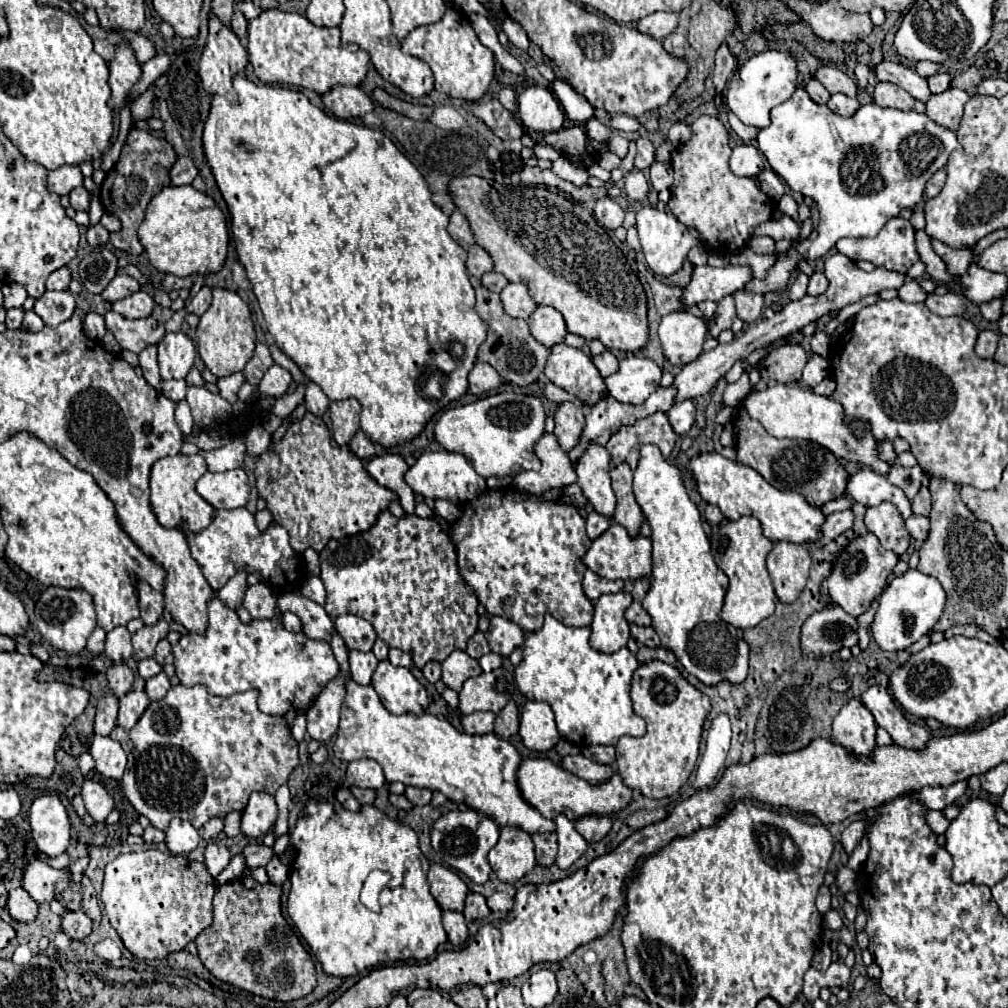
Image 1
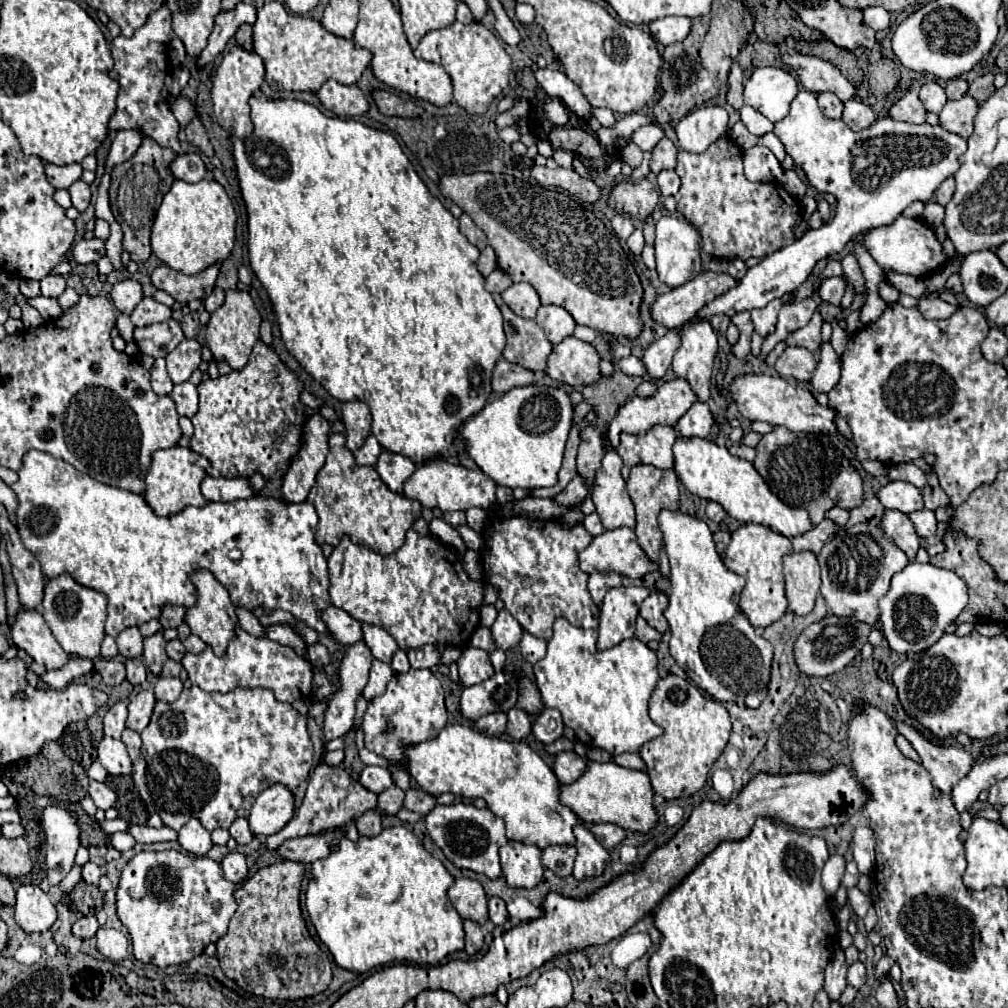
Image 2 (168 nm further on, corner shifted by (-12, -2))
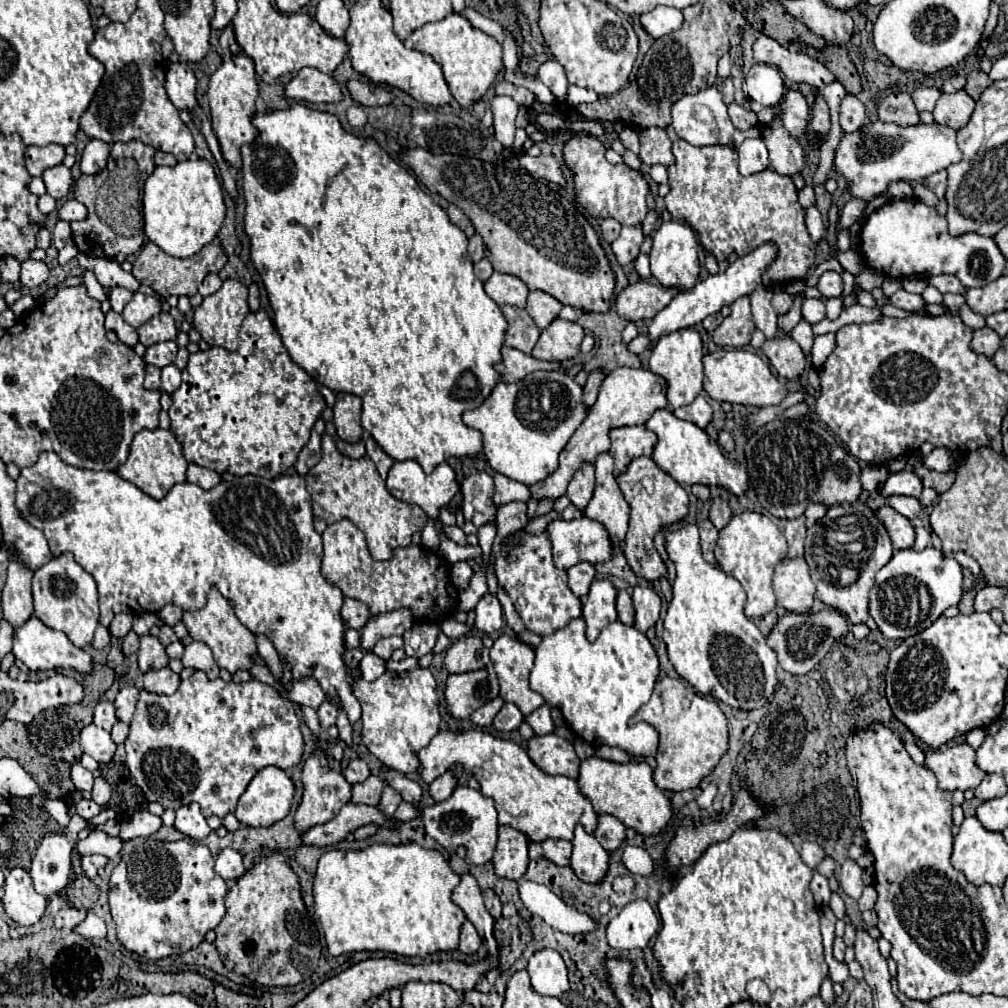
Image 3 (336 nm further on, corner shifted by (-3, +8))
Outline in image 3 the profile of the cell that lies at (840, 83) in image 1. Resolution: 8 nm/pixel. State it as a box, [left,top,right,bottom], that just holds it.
[752,35,836,87]

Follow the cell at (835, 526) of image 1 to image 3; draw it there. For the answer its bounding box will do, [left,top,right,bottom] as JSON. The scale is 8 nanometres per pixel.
[784,517,806,557]

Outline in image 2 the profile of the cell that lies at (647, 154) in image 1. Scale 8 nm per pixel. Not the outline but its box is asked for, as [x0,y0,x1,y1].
[651,137,677,175]

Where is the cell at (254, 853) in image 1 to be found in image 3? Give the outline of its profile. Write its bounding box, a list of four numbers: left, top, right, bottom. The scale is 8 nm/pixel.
[302,803,394,847]

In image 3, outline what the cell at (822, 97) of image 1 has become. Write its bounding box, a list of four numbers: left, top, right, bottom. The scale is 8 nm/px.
[812,95,830,139]

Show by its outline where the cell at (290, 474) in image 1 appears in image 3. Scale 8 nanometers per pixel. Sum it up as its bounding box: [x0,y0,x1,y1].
[306,433,428,561]

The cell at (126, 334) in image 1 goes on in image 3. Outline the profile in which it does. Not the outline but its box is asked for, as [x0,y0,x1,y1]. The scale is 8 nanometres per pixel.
[138,313,178,347]

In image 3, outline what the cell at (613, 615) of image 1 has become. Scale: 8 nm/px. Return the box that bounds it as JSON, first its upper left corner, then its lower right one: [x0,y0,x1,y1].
[582,581,618,641]

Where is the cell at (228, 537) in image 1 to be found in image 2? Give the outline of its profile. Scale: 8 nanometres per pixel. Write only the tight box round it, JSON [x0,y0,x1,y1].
[11,449,329,637]

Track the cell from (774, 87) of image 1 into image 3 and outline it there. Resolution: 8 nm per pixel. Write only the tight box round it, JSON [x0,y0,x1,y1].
[744,63,784,105]

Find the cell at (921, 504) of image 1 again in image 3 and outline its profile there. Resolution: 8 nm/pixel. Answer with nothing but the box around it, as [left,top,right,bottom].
[914,465,956,493]

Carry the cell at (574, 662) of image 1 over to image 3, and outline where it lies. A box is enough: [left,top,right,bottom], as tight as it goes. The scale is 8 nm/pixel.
[530,617,660,757]

